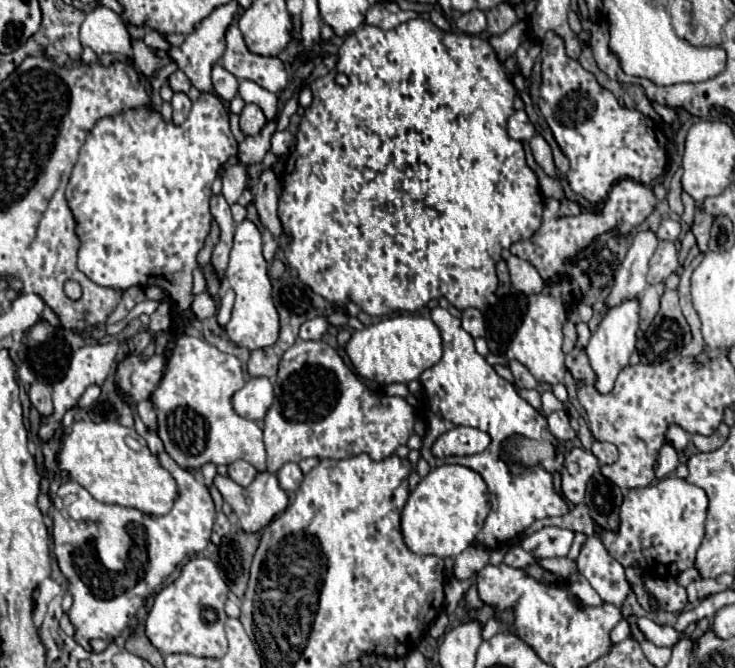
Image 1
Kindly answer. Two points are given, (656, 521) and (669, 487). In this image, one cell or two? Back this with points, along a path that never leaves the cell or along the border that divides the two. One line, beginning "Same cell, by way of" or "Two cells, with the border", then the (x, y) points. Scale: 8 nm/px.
Same cell, by way of (665, 504)

